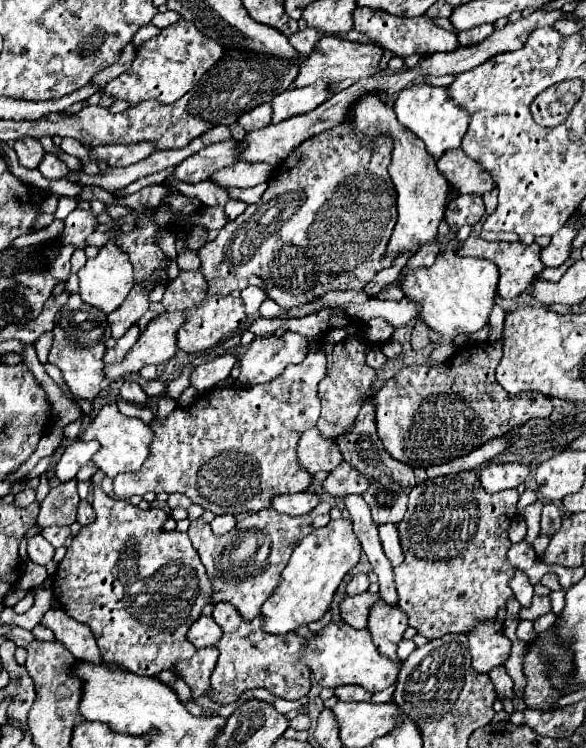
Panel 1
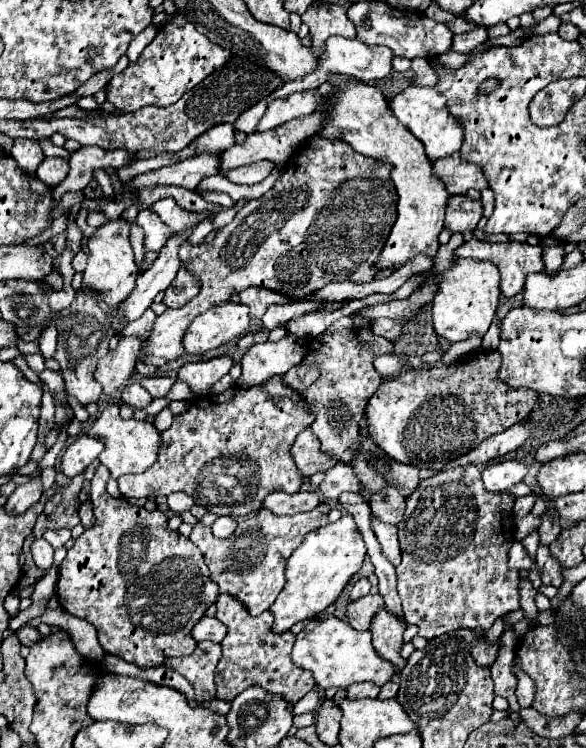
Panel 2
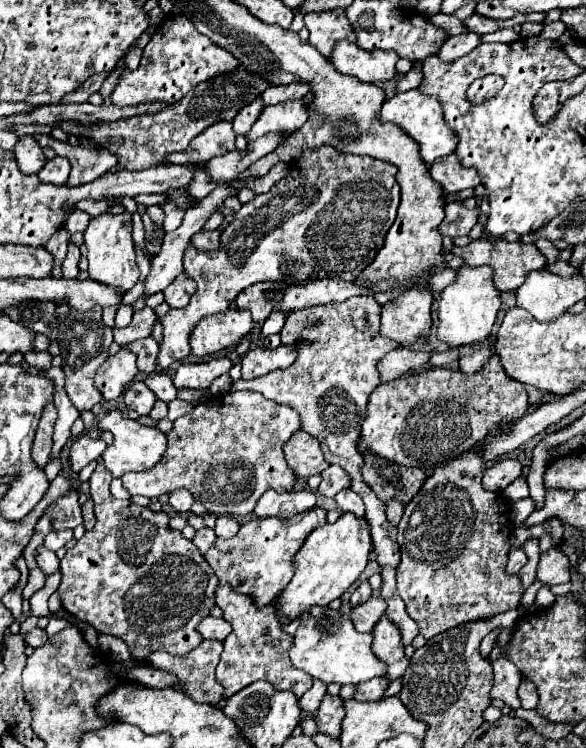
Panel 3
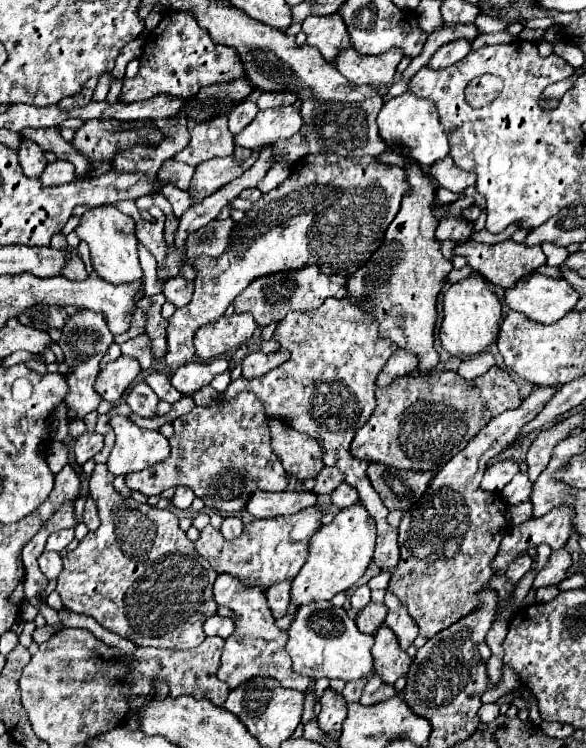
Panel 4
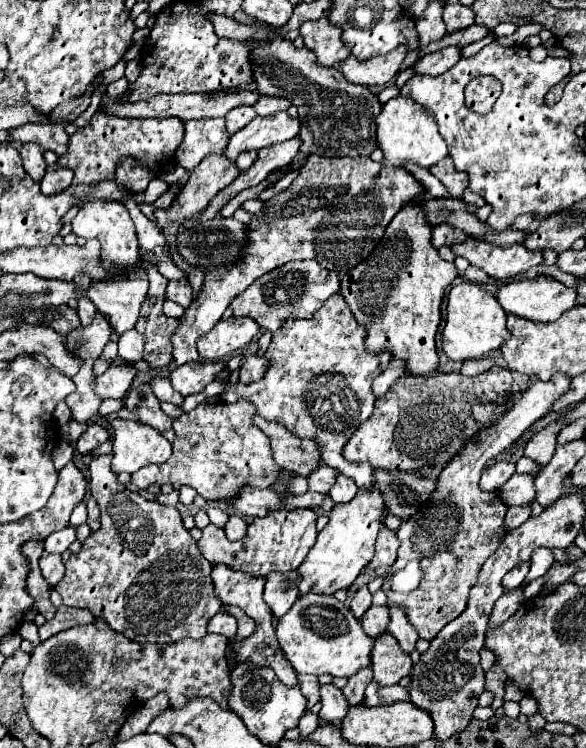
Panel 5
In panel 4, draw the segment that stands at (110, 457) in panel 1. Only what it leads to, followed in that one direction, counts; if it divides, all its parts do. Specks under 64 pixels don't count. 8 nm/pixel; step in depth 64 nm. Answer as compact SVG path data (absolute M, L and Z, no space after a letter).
M112 416L110 426L116 434L116 444L106 464L114 476L144 470L170 456L170 444L158 430L138 428L126 416Z

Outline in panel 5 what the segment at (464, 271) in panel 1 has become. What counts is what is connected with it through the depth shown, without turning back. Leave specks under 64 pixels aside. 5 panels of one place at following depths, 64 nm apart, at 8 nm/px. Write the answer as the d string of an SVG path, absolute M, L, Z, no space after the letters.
M474 282L452 286L448 294L446 326L442 332L442 350L446 352L446 356L458 362L478 360L498 350L506 340L510 340L510 330L506 328L506 312L500 302Z

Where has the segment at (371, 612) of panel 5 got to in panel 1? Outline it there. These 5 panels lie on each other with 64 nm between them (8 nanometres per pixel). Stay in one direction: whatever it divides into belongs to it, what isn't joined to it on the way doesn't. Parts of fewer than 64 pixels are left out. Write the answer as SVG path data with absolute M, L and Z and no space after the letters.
M364 592L364 594L358 594L358 596L346 596L344 602L340 604L342 620L344 620L346 624L350 624L352 628L356 628L356 630L366 628L370 608L372 608L378 600L380 600L380 596L378 596L378 594L370 594L370 592Z

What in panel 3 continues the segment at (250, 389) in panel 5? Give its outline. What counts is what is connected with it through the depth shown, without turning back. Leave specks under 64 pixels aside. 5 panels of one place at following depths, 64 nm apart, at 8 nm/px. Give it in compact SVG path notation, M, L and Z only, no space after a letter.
M354 296L354 298L344 300L344 302L330 302L330 304L324 304L324 306L314 306L314 308L308 308L308 310L290 312L282 330L280 330L280 338L282 338L282 344L296 348L298 356L296 356L294 364L284 368L284 370L274 370L266 376L254 378L254 380L242 380L240 378L240 380L232 382L230 392L254 390L254 392L260 392L262 396L274 400L276 404L286 404L286 406L290 406L298 412L300 422L302 422L302 430L320 440L326 462L342 466L350 474L350 488L362 496L364 506L366 506L366 518L372 524L372 542L374 542L376 562L380 566L396 568L398 562L400 562L396 528L390 526L390 522L386 520L386 506L382 504L382 500L378 500L378 496L374 496L372 488L366 486L366 482L362 478L362 472L360 472L360 468L364 464L364 458L356 448L358 432L360 432L362 420L366 418L366 410L368 410L368 398L370 398L372 390L380 384L378 362L390 350L400 346L400 344L394 344L394 340L380 336L378 330L380 330L380 306L374 300L374 296Z

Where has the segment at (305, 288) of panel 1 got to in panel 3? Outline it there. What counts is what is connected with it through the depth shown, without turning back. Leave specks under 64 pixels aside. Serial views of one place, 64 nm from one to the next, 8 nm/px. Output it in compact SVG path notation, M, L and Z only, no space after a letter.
M330 146L304 152L298 160L294 160L294 164L290 164L290 172L286 178L282 178L282 182L290 184L284 184L280 190L276 184L270 192L260 194L252 202L244 204L236 212L236 220L224 228L220 250L186 250L184 272L196 282L198 290L192 294L186 308L170 310L164 318L160 318L164 326L164 338L158 352L158 366L166 370L174 362L188 358L192 352L190 332L196 328L196 324L206 316L224 312L246 286L262 280L306 280L306 276L342 278L354 282L382 248L384 236L396 218L396 206L400 202L400 186L396 182L396 174L398 168L390 168L388 162L370 156L340 154Z

